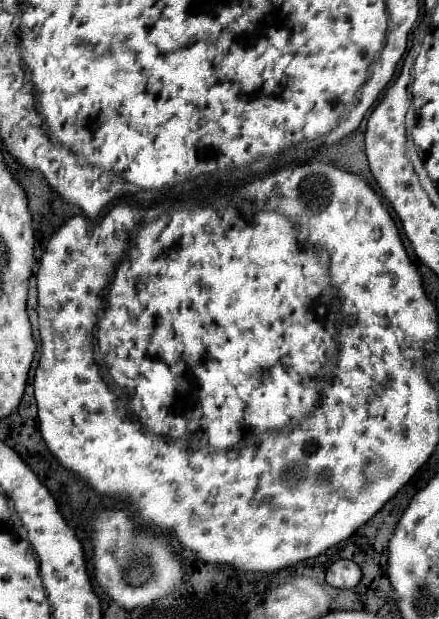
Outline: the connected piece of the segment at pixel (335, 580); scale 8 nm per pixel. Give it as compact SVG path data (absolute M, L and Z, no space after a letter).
M338 560L326 570L326 584L334 588L354 588L362 578L358 564L352 560Z

